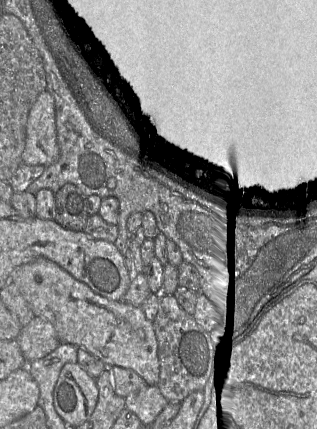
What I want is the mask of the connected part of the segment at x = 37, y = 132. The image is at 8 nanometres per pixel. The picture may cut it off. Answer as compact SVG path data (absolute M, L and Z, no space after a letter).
M44 90L38 94L27 116L21 161L25 165L46 167L55 163L58 157L54 100Z

